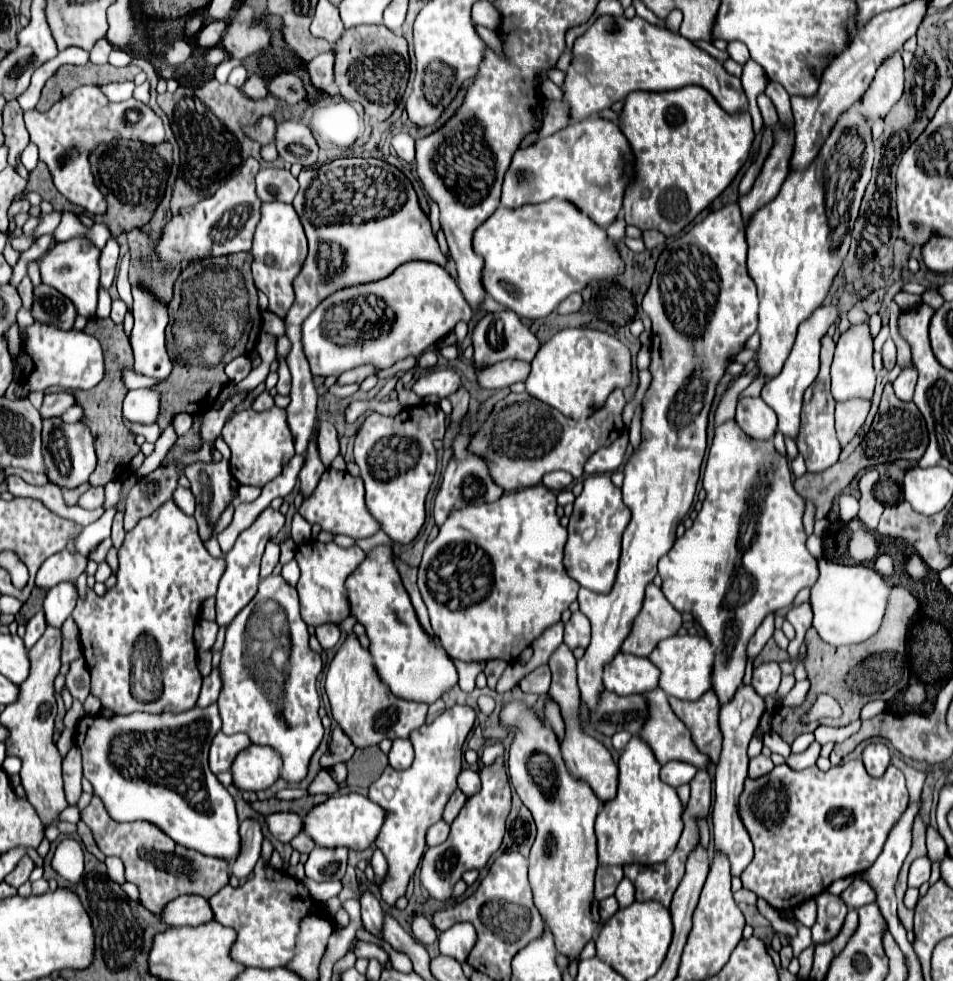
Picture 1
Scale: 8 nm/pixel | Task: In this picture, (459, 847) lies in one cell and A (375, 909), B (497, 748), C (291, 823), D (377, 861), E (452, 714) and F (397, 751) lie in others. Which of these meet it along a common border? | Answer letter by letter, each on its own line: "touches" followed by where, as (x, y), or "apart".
A: apart
B: touches (493, 760)
C: apart
D: apart
E: touches (422, 857)
F: apart

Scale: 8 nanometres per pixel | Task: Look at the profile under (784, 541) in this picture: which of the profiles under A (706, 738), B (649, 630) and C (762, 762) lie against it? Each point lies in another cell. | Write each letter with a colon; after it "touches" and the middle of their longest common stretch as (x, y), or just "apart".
A: touches (716, 696)
B: touches (669, 602)
C: apart

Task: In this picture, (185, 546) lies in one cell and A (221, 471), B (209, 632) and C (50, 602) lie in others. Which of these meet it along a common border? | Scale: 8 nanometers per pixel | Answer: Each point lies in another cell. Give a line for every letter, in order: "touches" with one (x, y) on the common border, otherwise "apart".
A: touches (197, 528)
B: touches (193, 636)
C: touches (73, 606)

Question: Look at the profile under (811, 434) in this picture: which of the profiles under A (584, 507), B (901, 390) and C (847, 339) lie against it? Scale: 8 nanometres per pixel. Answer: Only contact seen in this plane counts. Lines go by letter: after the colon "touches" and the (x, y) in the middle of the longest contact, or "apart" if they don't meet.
A: apart
B: apart
C: touches (829, 373)

